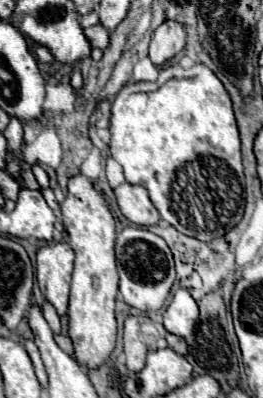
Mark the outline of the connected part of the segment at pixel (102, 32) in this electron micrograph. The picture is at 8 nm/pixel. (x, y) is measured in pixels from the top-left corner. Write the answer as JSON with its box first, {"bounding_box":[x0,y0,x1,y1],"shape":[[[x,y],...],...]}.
{"bounding_box":[85,25,111,49],"shape":[[[103,25],[87,27],[85,35],[87,35],[87,39],[91,41],[93,47],[99,47],[99,49],[107,49],[109,47],[109,35],[111,35],[111,31],[107,27],[103,27]]]}

